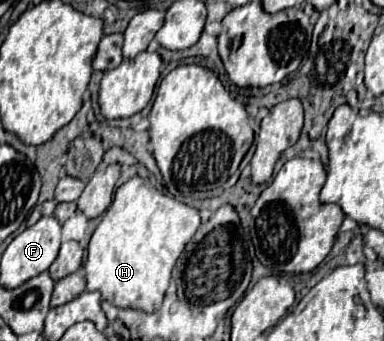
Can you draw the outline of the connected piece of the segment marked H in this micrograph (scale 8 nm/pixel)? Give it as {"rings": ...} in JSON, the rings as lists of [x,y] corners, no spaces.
{"rings":[[[133,176],[129,182],[117,188],[113,204],[103,214],[99,226],[95,228],[91,242],[89,242],[89,254],[85,262],[85,278],[87,278],[87,290],[101,292],[101,298],[111,302],[117,308],[135,308],[143,312],[155,312],[161,308],[165,290],[171,280],[173,266],[177,258],[183,254],[187,242],[193,238],[201,224],[199,212],[173,196],[165,196],[157,192],[149,182],[145,182],[139,176]]]}

